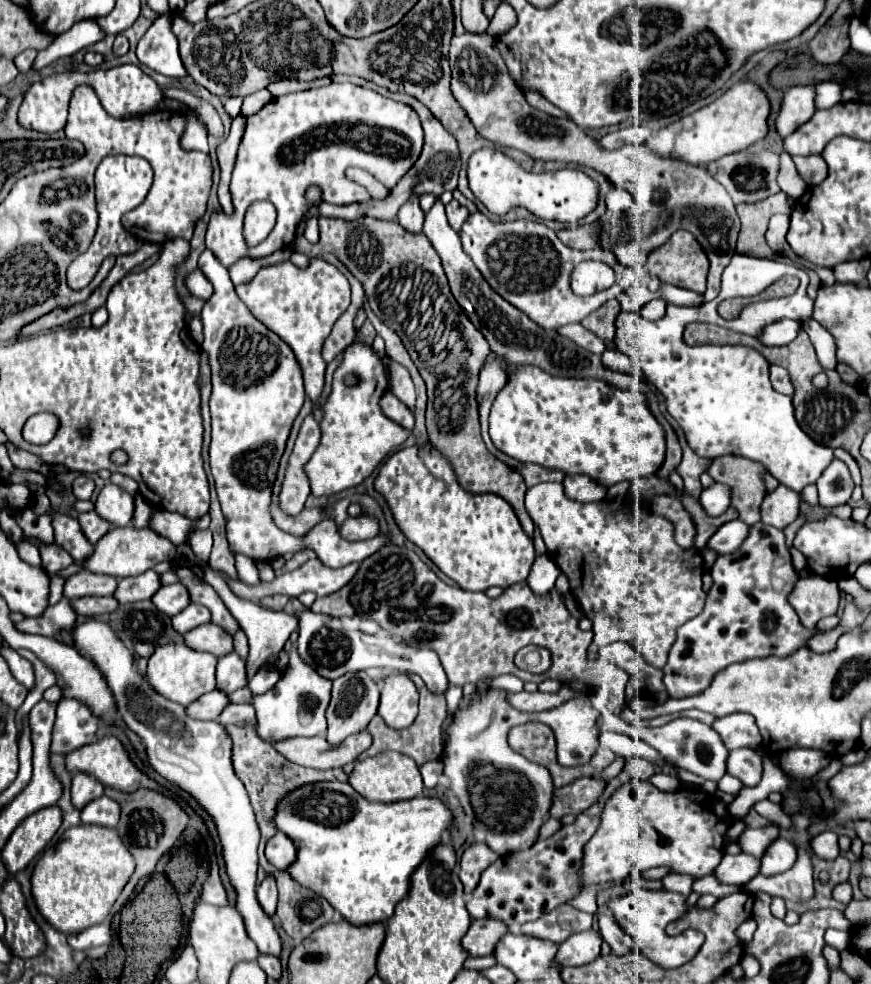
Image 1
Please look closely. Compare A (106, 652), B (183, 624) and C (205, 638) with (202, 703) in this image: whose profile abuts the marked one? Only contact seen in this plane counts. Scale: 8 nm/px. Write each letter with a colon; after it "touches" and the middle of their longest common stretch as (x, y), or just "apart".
A: touches (197, 718)
B: apart
C: apart

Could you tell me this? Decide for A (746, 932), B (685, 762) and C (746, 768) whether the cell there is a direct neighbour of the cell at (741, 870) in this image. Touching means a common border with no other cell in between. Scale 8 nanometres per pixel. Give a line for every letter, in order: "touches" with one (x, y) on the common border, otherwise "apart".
A: apart
B: apart
C: apart

